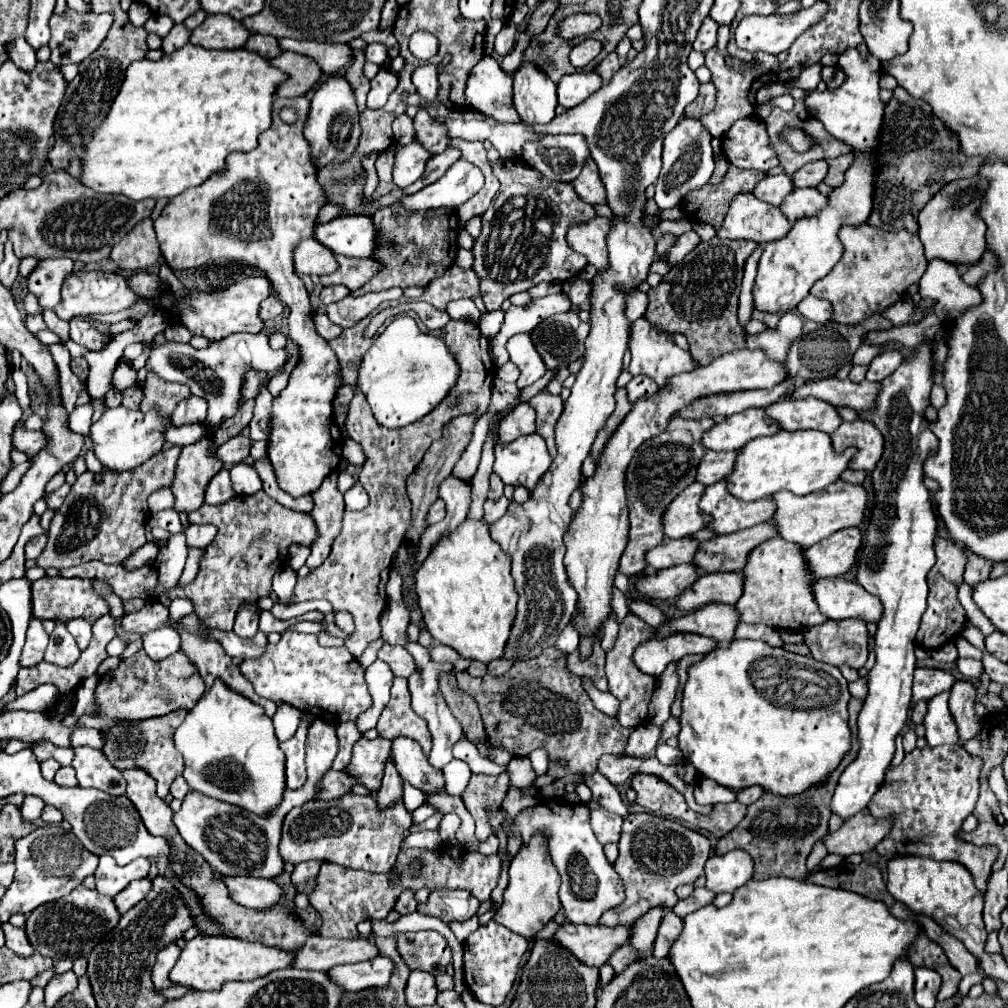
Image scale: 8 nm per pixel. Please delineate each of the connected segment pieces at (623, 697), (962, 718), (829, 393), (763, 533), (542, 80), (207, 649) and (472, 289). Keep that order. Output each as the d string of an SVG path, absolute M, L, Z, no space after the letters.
M629 614L623 626L619 626L619 638L615 642L615 648L607 654L605 670L607 670L607 680L609 680L609 692L619 700L617 722L621 726L639 726L641 722L647 720L647 706L651 702L651 694L655 690L657 679L641 672L637 666L633 666L633 652L639 644L643 644L643 640L647 642L653 634L655 630L647 622Z
M955 682L951 688L951 698L949 698L949 708L953 714L953 720L957 724L957 734L959 734L959 744L975 738L979 730L983 728L981 718L975 714L975 686L971 682Z
M825 378L825 380L809 380L809 382L797 386L787 398L801 400L807 396L815 396L831 406L849 406L859 412L859 410L873 408L877 390L879 390L879 386L869 380L853 384L851 380Z
M769 522L733 534L715 536L699 544L693 564L703 572L741 572L751 548L769 538L775 538L775 530Z
M527 64L517 74L513 74L513 100L515 100L515 108L525 124L549 124L555 118L557 86L541 70Z
M177 628L177 632L181 636L181 652L195 664L207 688L211 688L215 678L221 678L223 682L227 682L229 688L233 688L235 692L241 692L243 696L251 698L255 704L263 706L267 716L275 714L277 704L255 694L251 682L243 678L241 670L231 662L231 656L221 648L217 640L211 640L209 636L189 634L183 628Z
M451 266L439 280L433 280L421 300L433 304L437 310L445 310L451 300L457 298L473 298L479 296L479 278L473 270L461 270L459 266Z

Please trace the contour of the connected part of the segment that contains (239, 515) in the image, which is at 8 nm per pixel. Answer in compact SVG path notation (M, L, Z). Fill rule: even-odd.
M263 490L251 496L235 496L227 504L208 505L204 503L198 510L188 515L190 524L212 524L218 528L215 540L205 548L199 572L195 580L187 586L177 584L175 592L169 594L169 598L189 598L193 602L193 612L203 622L203 628L209 630L233 630L233 620L237 614L237 608L241 602L257 602L261 596L269 596L271 590L271 578L277 572L277 568L285 562L289 546L291 544L305 544L311 546L317 540L317 526L313 522L313 516L307 512L295 512L273 498L269 498Z

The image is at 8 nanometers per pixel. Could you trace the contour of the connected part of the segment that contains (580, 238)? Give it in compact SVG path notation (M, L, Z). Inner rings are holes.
M595 216L587 222L571 224L567 232L567 244L575 252L583 254L587 262L599 270L603 268L603 264L607 264L605 236L607 236L607 218Z

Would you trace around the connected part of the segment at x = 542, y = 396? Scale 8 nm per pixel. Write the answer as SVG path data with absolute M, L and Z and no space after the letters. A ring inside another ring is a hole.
M543 390L537 396L533 396L529 400L529 404L537 412L537 434L545 438L549 454L555 458L557 448L555 448L555 434L553 434L553 430L555 430L555 424L557 424L561 412L563 412L563 400L559 396L549 394L547 390Z

